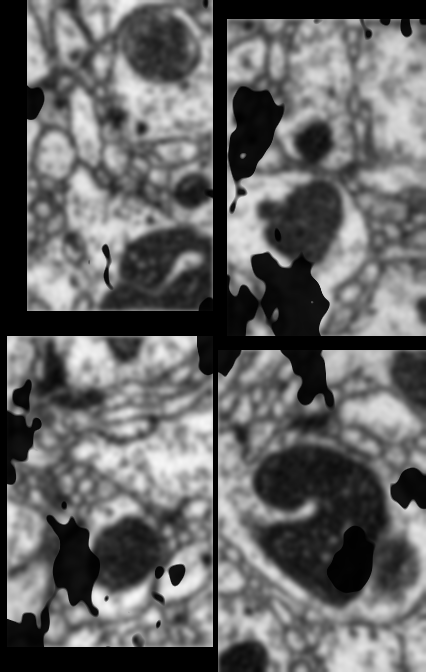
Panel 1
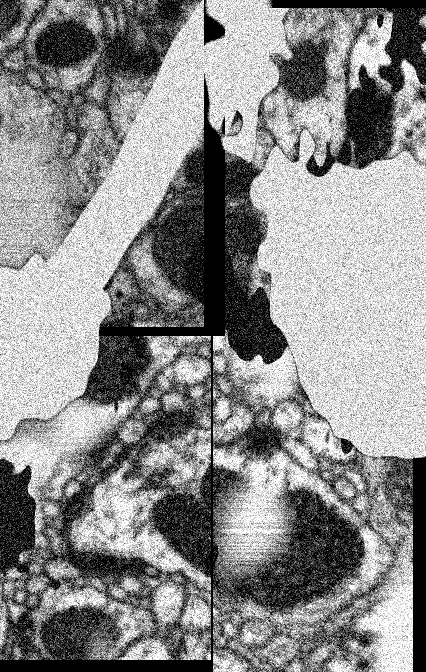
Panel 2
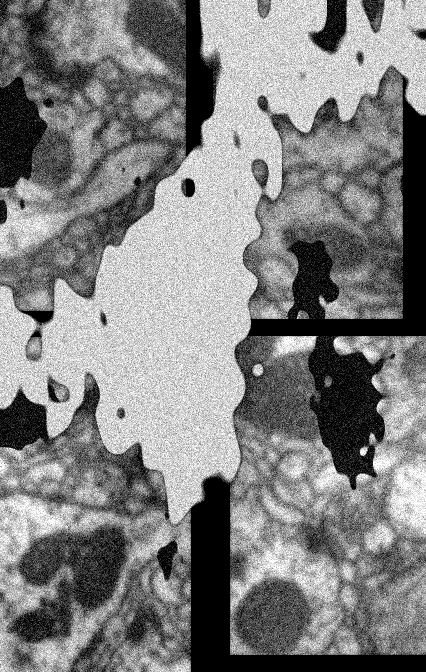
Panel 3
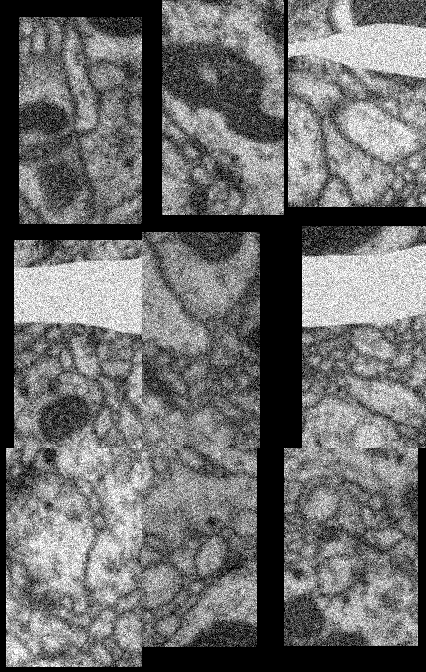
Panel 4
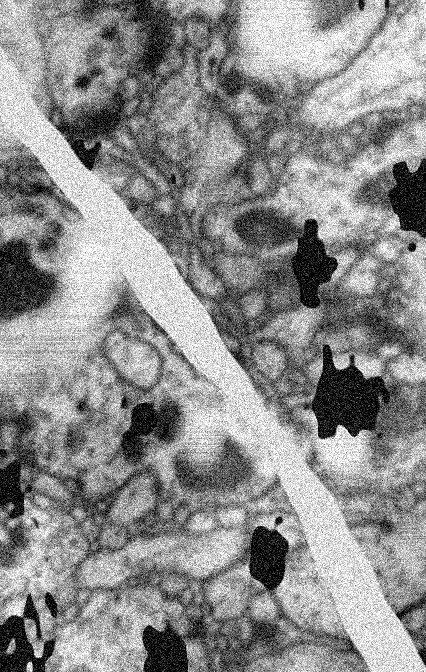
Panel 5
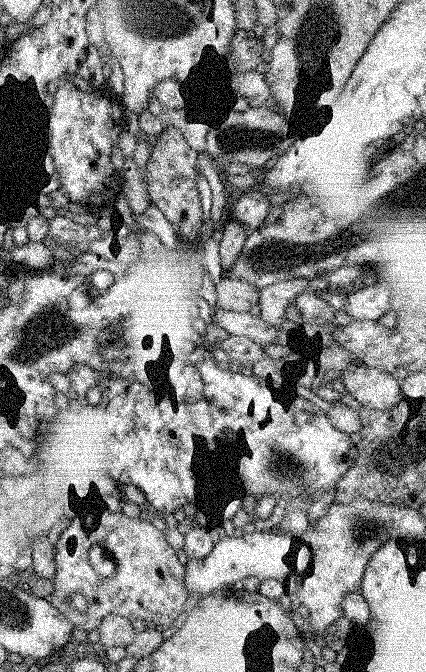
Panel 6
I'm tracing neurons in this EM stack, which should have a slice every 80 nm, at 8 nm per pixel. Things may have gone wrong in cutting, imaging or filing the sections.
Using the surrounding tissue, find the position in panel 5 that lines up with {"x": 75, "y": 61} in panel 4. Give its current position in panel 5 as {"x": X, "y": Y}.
{"x": 221, "y": 19}

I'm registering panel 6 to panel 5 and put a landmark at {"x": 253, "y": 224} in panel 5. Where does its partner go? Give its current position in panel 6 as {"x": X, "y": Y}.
{"x": 253, "y": 257}

